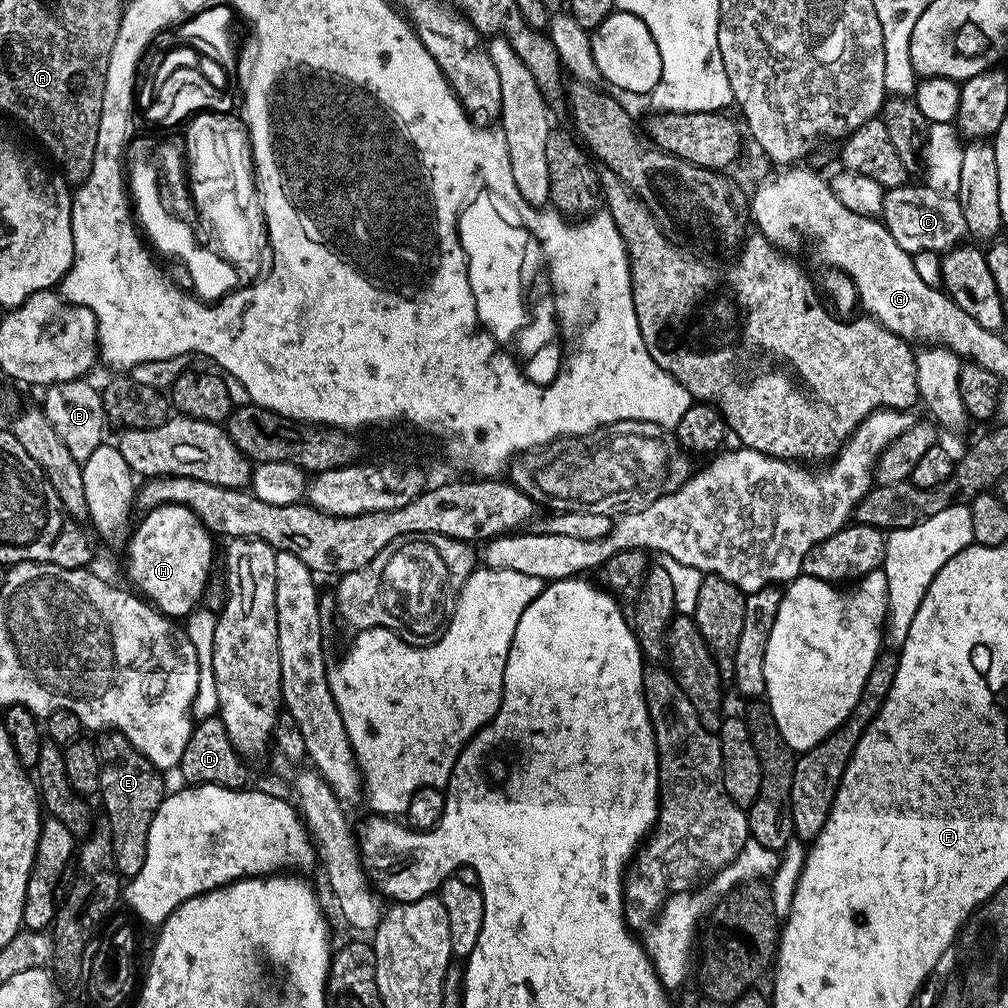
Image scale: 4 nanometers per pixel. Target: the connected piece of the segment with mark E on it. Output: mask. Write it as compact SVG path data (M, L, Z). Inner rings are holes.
M105 731L98 740L100 753L100 790L98 800L104 803L104 812L108 815L106 831L112 839L112 853L114 862L111 867L121 872L125 878L138 876L142 870L142 862L146 862L148 853L148 835L150 834L150 822L156 819L158 806L164 803L166 789L161 773L140 751L131 744L121 732Z

